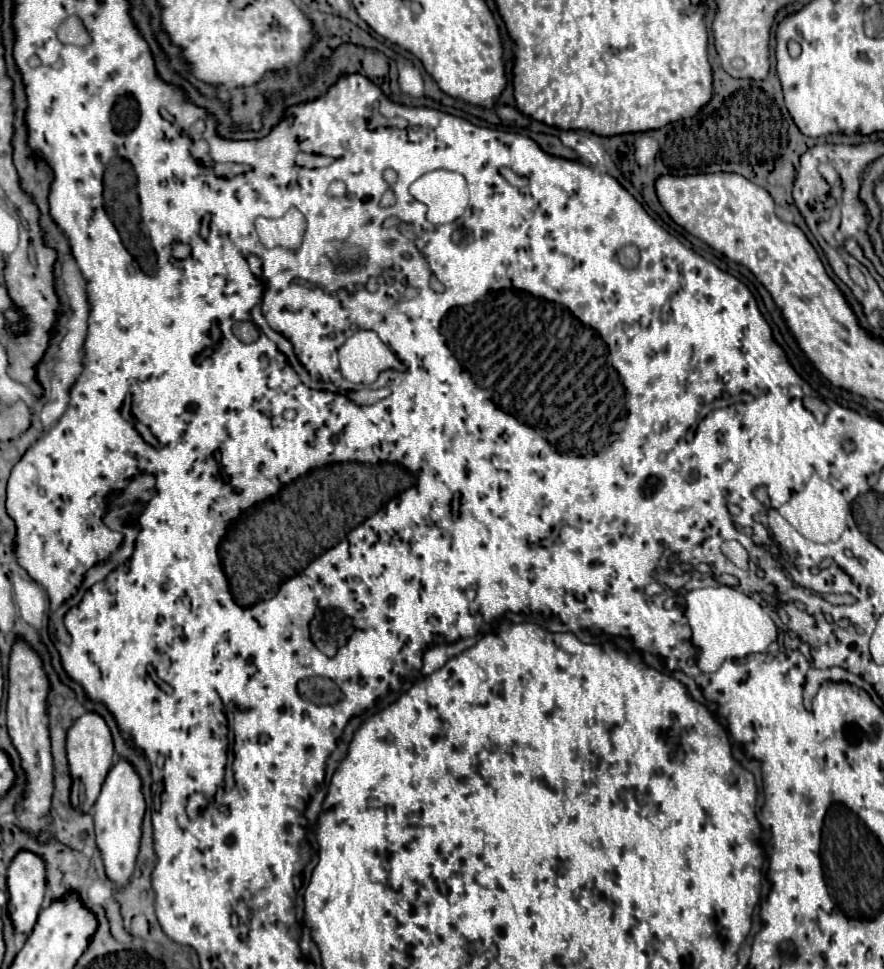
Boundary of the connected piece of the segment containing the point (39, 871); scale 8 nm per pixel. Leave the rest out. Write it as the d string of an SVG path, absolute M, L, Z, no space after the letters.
M21 850L13 858L7 874L9 916L17 932L29 934L37 922L45 892L45 862L41 856Z

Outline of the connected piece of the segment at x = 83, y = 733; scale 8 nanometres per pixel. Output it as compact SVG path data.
M85 712L79 716L73 726L67 732L67 758L69 758L69 770L73 776L73 790L71 790L71 802L81 812L91 812L93 804L99 796L99 788L113 764L113 736L103 720L103 716L95 712Z

